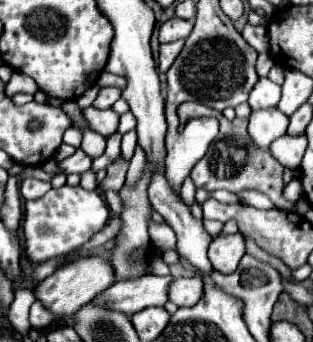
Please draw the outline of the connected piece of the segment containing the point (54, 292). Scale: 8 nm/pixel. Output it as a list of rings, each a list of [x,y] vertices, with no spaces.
[[[78,258],[74,262],[68,262],[60,266],[52,276],[48,276],[44,282],[40,282],[34,288],[34,296],[42,306],[46,306],[56,320],[64,320],[66,316],[76,314],[84,304],[88,304],[94,296],[104,292],[114,282],[114,270],[108,264],[108,260],[102,258]]]

